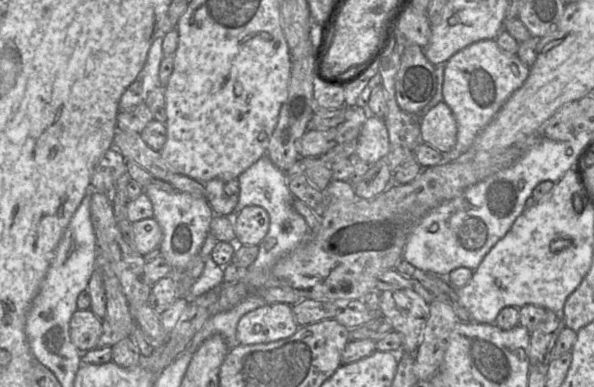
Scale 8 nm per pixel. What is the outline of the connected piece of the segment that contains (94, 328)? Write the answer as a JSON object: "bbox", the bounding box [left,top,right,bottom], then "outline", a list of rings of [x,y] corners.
{"bbox":[70,309,102,352],"outline":[[[90,309],[76,310],[70,321],[70,337],[80,352],[94,349],[102,334],[102,320]]]}

